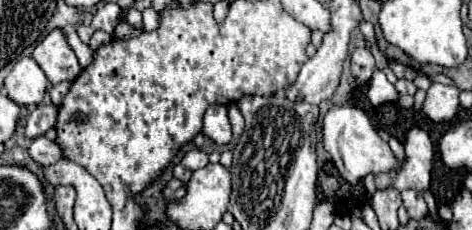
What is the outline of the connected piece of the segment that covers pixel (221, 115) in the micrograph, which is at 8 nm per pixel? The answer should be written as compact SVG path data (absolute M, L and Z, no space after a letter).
M213 105L203 117L203 135L207 135L217 145L227 145L231 141L231 123L225 105Z

